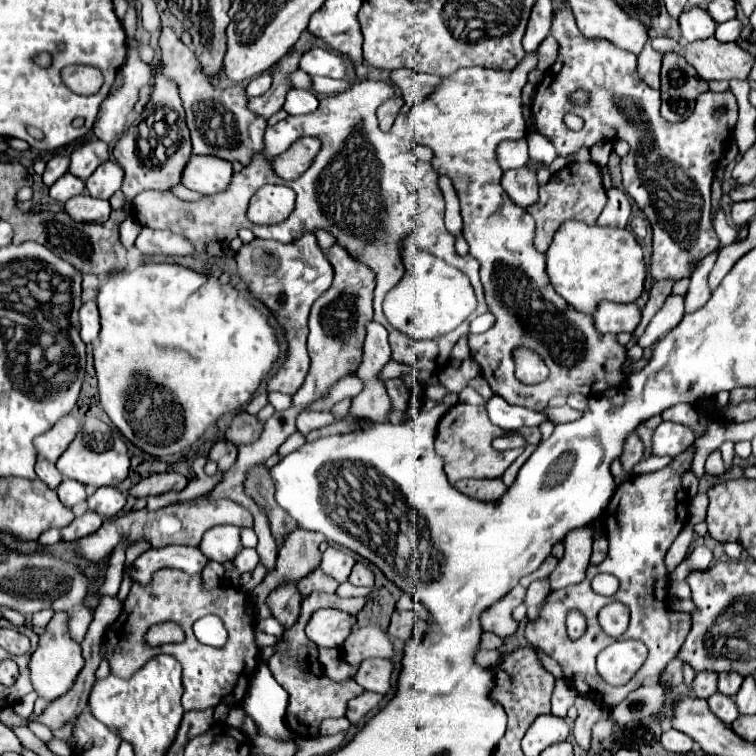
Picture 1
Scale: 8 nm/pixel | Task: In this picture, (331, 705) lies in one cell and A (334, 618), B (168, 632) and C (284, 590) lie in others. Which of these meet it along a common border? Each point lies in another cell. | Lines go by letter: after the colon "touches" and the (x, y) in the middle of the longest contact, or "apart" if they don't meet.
A: touches (313, 613)
B: apart
C: touches (297, 614)

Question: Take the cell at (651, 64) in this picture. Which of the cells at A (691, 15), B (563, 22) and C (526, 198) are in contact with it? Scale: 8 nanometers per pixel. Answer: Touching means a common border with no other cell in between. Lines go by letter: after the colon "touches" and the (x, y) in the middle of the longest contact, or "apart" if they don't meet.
A: apart
B: touches (642, 79)
C: apart

